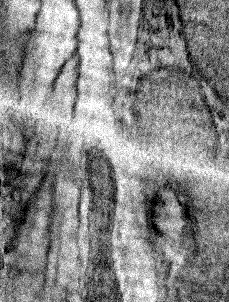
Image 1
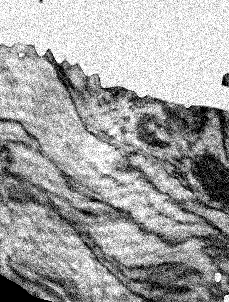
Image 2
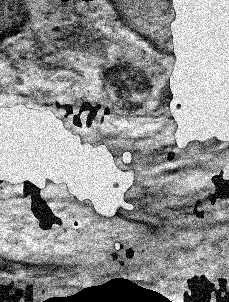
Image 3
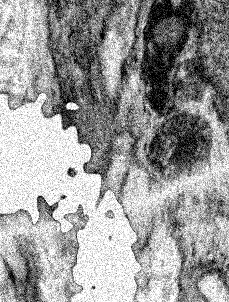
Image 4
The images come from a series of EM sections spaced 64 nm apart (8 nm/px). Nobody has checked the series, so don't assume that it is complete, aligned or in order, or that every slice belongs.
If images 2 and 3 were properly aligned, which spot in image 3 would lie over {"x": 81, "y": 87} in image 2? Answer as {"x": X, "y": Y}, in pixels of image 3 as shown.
{"x": 29, "y": 86}

